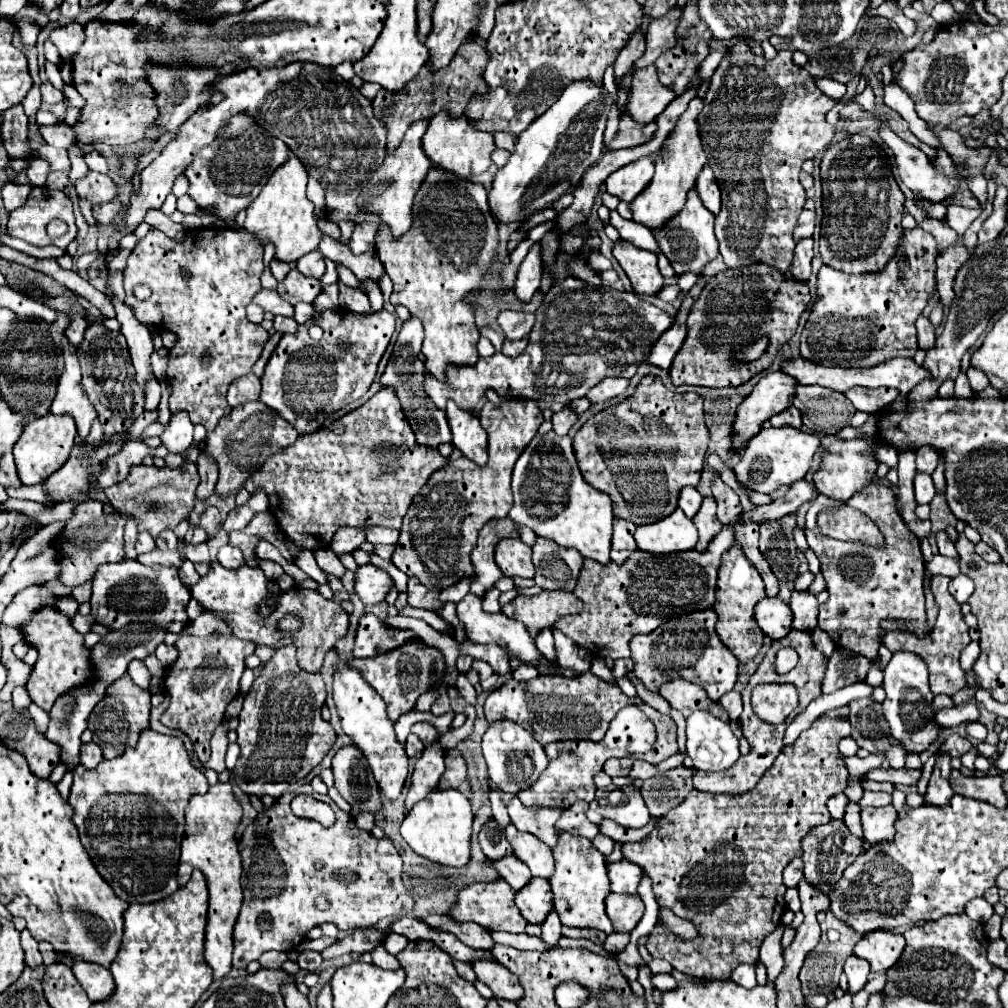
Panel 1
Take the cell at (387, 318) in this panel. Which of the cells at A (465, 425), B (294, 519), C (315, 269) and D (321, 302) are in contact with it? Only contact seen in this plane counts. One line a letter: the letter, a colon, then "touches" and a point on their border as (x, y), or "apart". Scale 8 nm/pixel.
A: apart
B: touches (310, 432)
C: apart
D: touches (329, 308)

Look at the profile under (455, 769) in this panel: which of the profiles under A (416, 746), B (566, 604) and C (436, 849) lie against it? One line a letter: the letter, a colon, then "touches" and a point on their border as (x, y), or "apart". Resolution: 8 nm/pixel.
A: apart
B: apart
C: touches (457, 790)

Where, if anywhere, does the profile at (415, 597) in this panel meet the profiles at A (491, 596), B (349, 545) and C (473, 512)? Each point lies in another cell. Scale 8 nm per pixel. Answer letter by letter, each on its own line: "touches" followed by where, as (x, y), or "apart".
A: apart
B: apart
C: touches (423, 583)

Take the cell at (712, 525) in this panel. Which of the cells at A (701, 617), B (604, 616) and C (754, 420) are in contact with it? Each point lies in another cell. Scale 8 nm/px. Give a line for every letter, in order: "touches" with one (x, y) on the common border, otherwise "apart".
A: apart
B: touches (710, 542)
C: apart

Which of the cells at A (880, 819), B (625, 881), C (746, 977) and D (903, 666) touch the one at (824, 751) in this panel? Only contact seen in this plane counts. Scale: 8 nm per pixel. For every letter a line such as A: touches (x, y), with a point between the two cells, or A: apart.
A: apart
B: touches (633, 862)
C: touches (740, 964)
D: apart

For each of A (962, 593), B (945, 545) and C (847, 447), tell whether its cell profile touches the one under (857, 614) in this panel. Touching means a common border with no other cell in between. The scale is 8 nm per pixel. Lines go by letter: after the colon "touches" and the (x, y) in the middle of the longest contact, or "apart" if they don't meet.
A: apart
B: apart
C: touches (858, 490)

